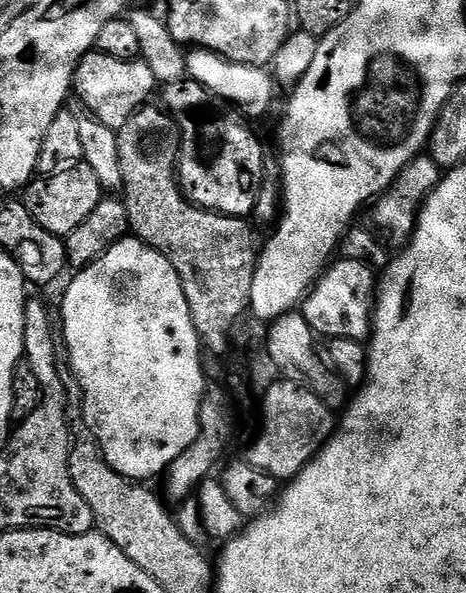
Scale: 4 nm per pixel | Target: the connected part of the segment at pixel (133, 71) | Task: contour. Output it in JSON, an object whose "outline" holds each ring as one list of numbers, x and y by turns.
{"outline":[[92,50,87,53,74,70,73,94,87,107,89,114,99,119,105,127,119,131,141,107,147,106,150,94,156,88,152,70,141,58,117,59]]}

